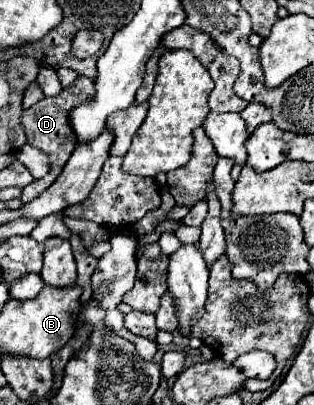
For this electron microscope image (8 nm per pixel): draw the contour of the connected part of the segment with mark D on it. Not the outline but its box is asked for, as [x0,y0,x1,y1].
[21,77,93,205]

